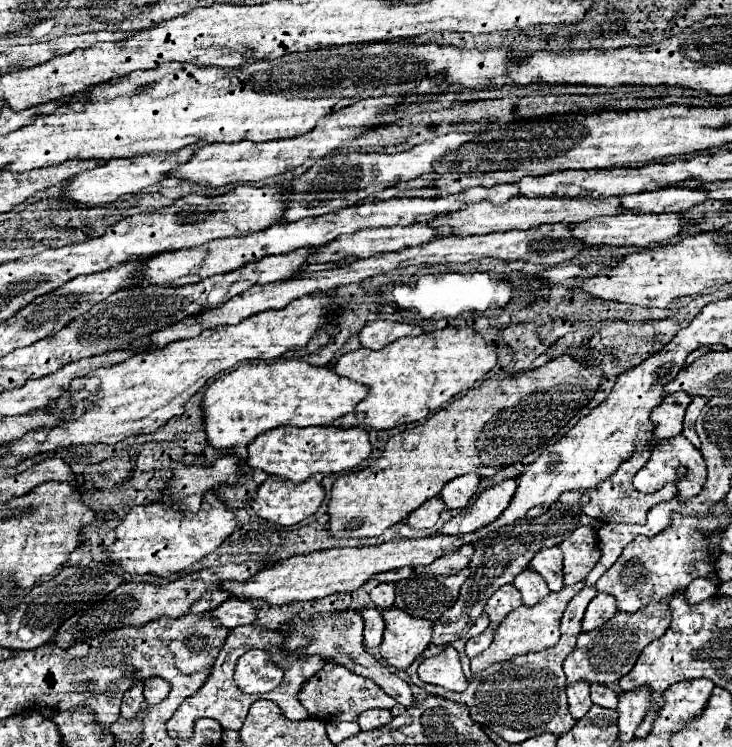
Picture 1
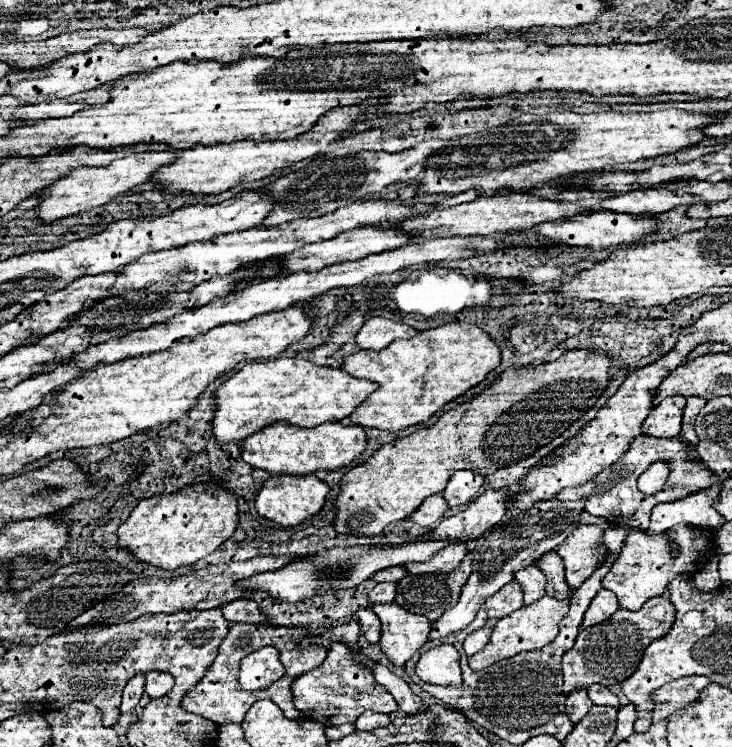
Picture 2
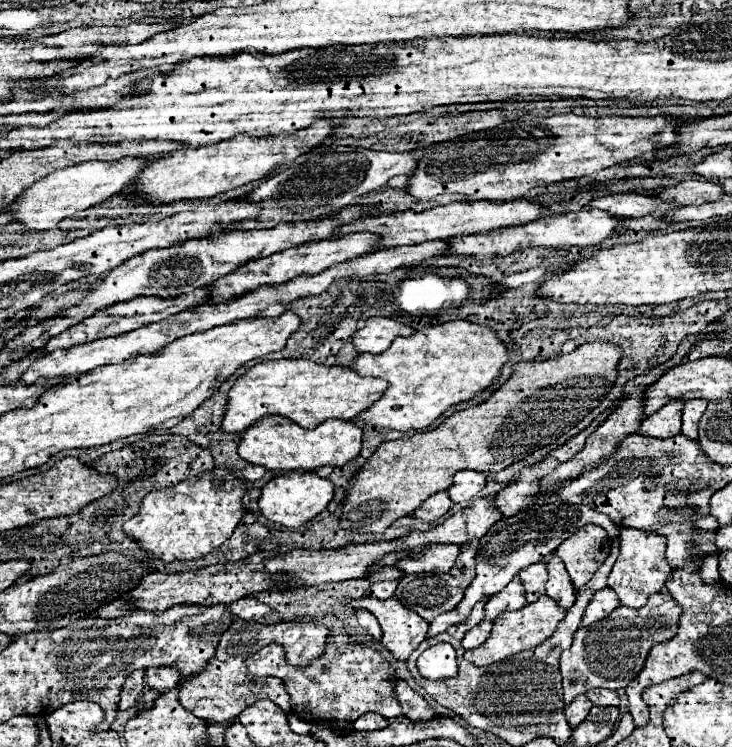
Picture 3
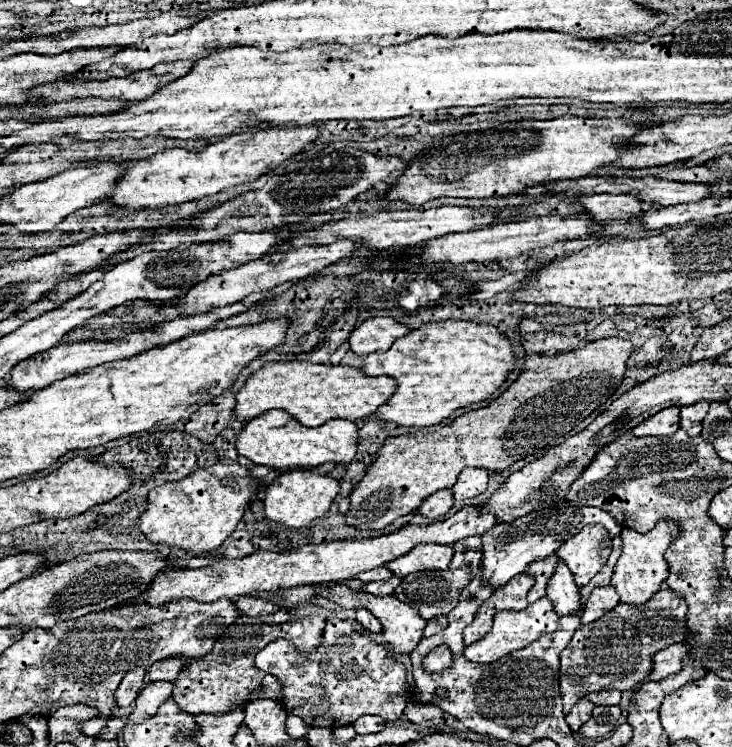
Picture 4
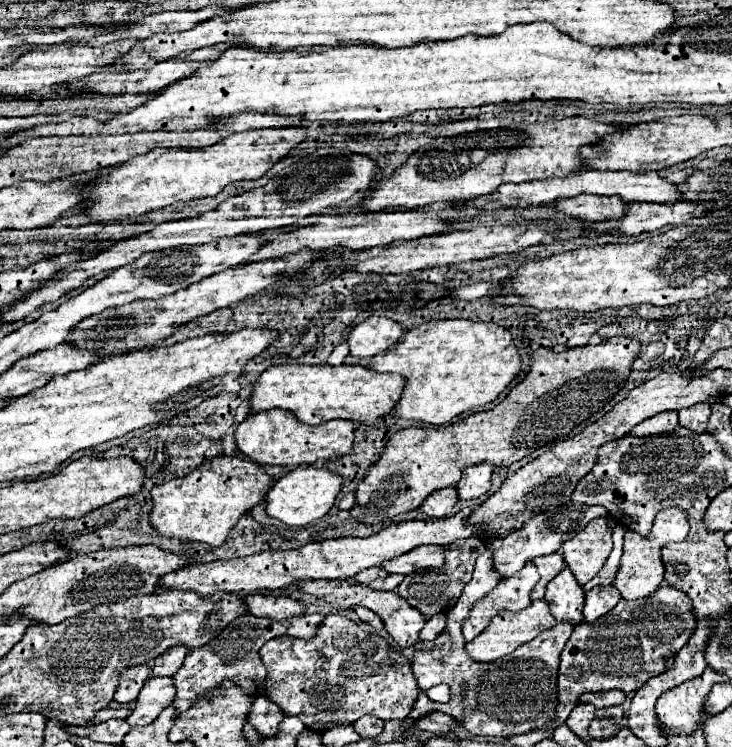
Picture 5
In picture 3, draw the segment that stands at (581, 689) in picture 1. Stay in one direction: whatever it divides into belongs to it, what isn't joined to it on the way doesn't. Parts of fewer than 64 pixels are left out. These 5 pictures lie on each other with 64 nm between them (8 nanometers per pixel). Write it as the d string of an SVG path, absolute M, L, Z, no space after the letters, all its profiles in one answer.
M578 696L572 704L568 704L564 714L566 714L566 720L568 720L570 728L576 728L578 724L582 724L582 720L588 716L590 708L592 708L592 702L586 696Z

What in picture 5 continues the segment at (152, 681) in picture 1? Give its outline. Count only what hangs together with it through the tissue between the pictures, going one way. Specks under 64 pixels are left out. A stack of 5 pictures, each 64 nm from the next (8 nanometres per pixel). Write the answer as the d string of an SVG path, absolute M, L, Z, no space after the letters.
M176 646L176 648L170 648L168 652L156 656L152 674L156 674L156 676L174 676L174 672L182 666L186 654L188 652L186 652L184 646Z

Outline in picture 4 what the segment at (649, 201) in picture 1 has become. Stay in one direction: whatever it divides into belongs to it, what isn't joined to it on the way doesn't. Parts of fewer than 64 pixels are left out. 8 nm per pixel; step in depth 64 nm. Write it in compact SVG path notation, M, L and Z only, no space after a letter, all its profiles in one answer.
M594 194L594 196L582 196L580 204L584 212L588 212L592 218L604 222L604 220L630 220L632 216L640 216L642 202L628 194Z

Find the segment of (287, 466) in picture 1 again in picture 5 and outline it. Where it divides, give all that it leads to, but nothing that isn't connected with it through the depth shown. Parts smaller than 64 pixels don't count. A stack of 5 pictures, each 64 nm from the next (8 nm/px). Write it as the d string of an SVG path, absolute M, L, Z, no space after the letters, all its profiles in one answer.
M264 410L248 414L248 418L236 426L234 438L242 454L256 464L300 466L350 454L354 442L354 424L348 420L330 420L320 426L308 426L288 410Z

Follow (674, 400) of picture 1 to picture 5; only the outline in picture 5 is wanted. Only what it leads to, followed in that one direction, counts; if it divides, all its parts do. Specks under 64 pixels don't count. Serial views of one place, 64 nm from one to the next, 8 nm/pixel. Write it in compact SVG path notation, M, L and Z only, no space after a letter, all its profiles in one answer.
M660 412L644 422L640 422L638 426L632 428L632 436L652 436L652 434L666 434L672 432L672 428L678 426L678 414L676 412Z

